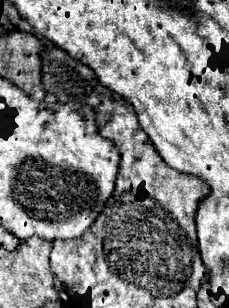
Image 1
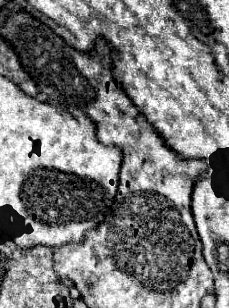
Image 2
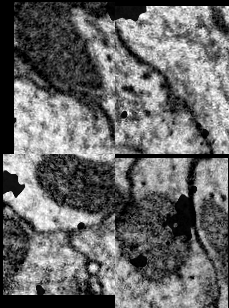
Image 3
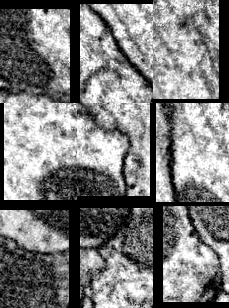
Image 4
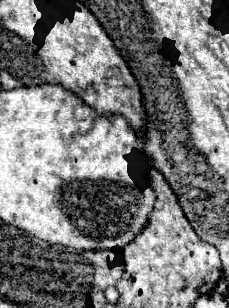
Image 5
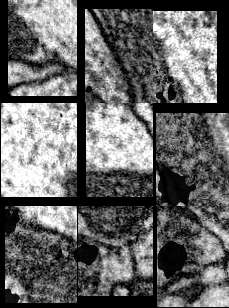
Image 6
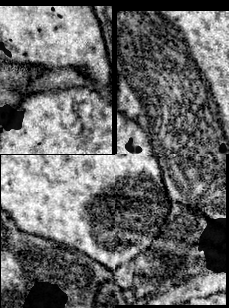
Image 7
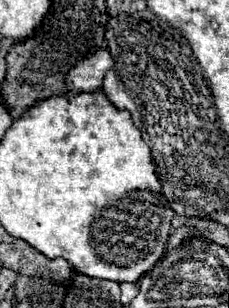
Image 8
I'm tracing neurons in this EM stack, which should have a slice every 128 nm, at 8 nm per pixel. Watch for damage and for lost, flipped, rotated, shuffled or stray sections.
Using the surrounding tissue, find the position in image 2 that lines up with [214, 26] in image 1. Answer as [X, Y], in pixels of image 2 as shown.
[213, 30]

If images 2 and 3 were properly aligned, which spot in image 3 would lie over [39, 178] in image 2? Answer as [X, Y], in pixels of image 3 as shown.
[45, 158]

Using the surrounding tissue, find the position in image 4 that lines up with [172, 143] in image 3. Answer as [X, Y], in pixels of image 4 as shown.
[162, 140]

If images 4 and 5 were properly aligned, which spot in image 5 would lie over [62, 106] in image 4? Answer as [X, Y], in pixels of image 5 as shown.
[61, 111]

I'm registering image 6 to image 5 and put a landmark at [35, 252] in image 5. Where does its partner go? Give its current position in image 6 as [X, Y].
[42, 247]

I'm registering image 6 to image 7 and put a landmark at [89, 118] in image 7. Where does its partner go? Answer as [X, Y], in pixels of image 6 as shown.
[97, 103]

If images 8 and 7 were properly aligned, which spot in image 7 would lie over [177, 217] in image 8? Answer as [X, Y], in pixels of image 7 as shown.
[185, 199]

